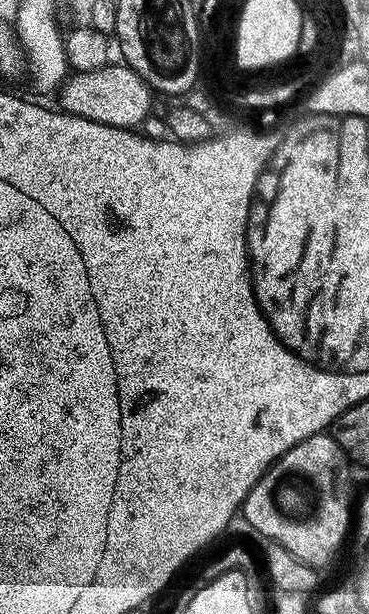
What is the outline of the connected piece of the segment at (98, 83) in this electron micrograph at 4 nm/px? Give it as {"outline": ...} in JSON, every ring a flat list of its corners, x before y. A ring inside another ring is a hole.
{"outline":[[110,64,91,72,70,73,59,87,60,94,59,106,64,113,124,130,137,128,148,116,155,98,149,83,137,75,130,66,124,64]]}

